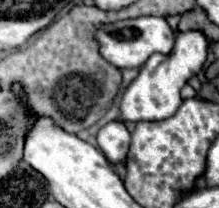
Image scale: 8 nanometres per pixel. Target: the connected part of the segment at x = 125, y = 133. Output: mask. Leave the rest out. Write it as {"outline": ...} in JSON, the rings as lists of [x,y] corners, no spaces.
{"outline":[[[113,120],[99,130],[97,142],[109,162],[125,162],[131,134],[121,120]]]}

